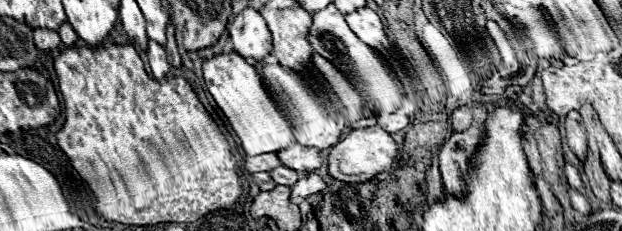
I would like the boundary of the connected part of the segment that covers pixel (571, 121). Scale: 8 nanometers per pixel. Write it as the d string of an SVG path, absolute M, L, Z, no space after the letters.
M572 110L572 112L566 116L566 124L564 124L564 126L566 126L568 146L570 146L572 152L584 162L588 146L586 146L586 132L584 132L584 128L582 128L582 118L580 118L580 114Z

